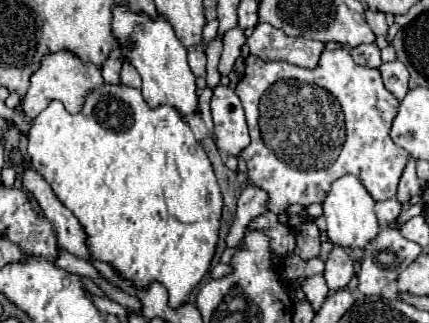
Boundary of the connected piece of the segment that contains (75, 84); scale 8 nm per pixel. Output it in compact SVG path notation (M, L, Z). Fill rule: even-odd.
M56 51L56 53L48 53L42 57L40 67L32 73L30 77L30 89L24 95L22 101L22 111L26 113L26 117L34 119L40 115L40 111L50 103L50 101L62 101L68 113L78 113L80 111L80 101L84 101L84 93L88 93L88 89L94 89L96 85L102 85L104 79L100 75L100 69L94 63L84 63L80 61L80 57L72 51Z

